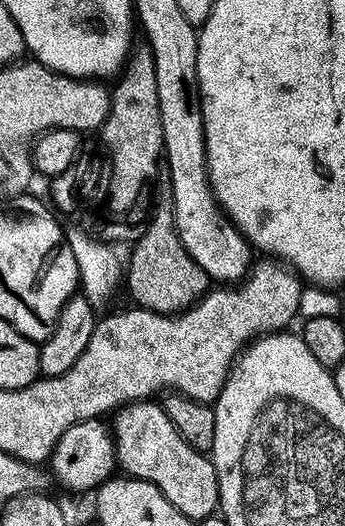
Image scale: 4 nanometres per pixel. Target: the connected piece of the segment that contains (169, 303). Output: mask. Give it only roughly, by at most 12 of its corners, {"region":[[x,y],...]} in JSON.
{"region":[[173,189],[153,219],[123,278],[140,309],[180,314],[210,289],[177,235]]}

